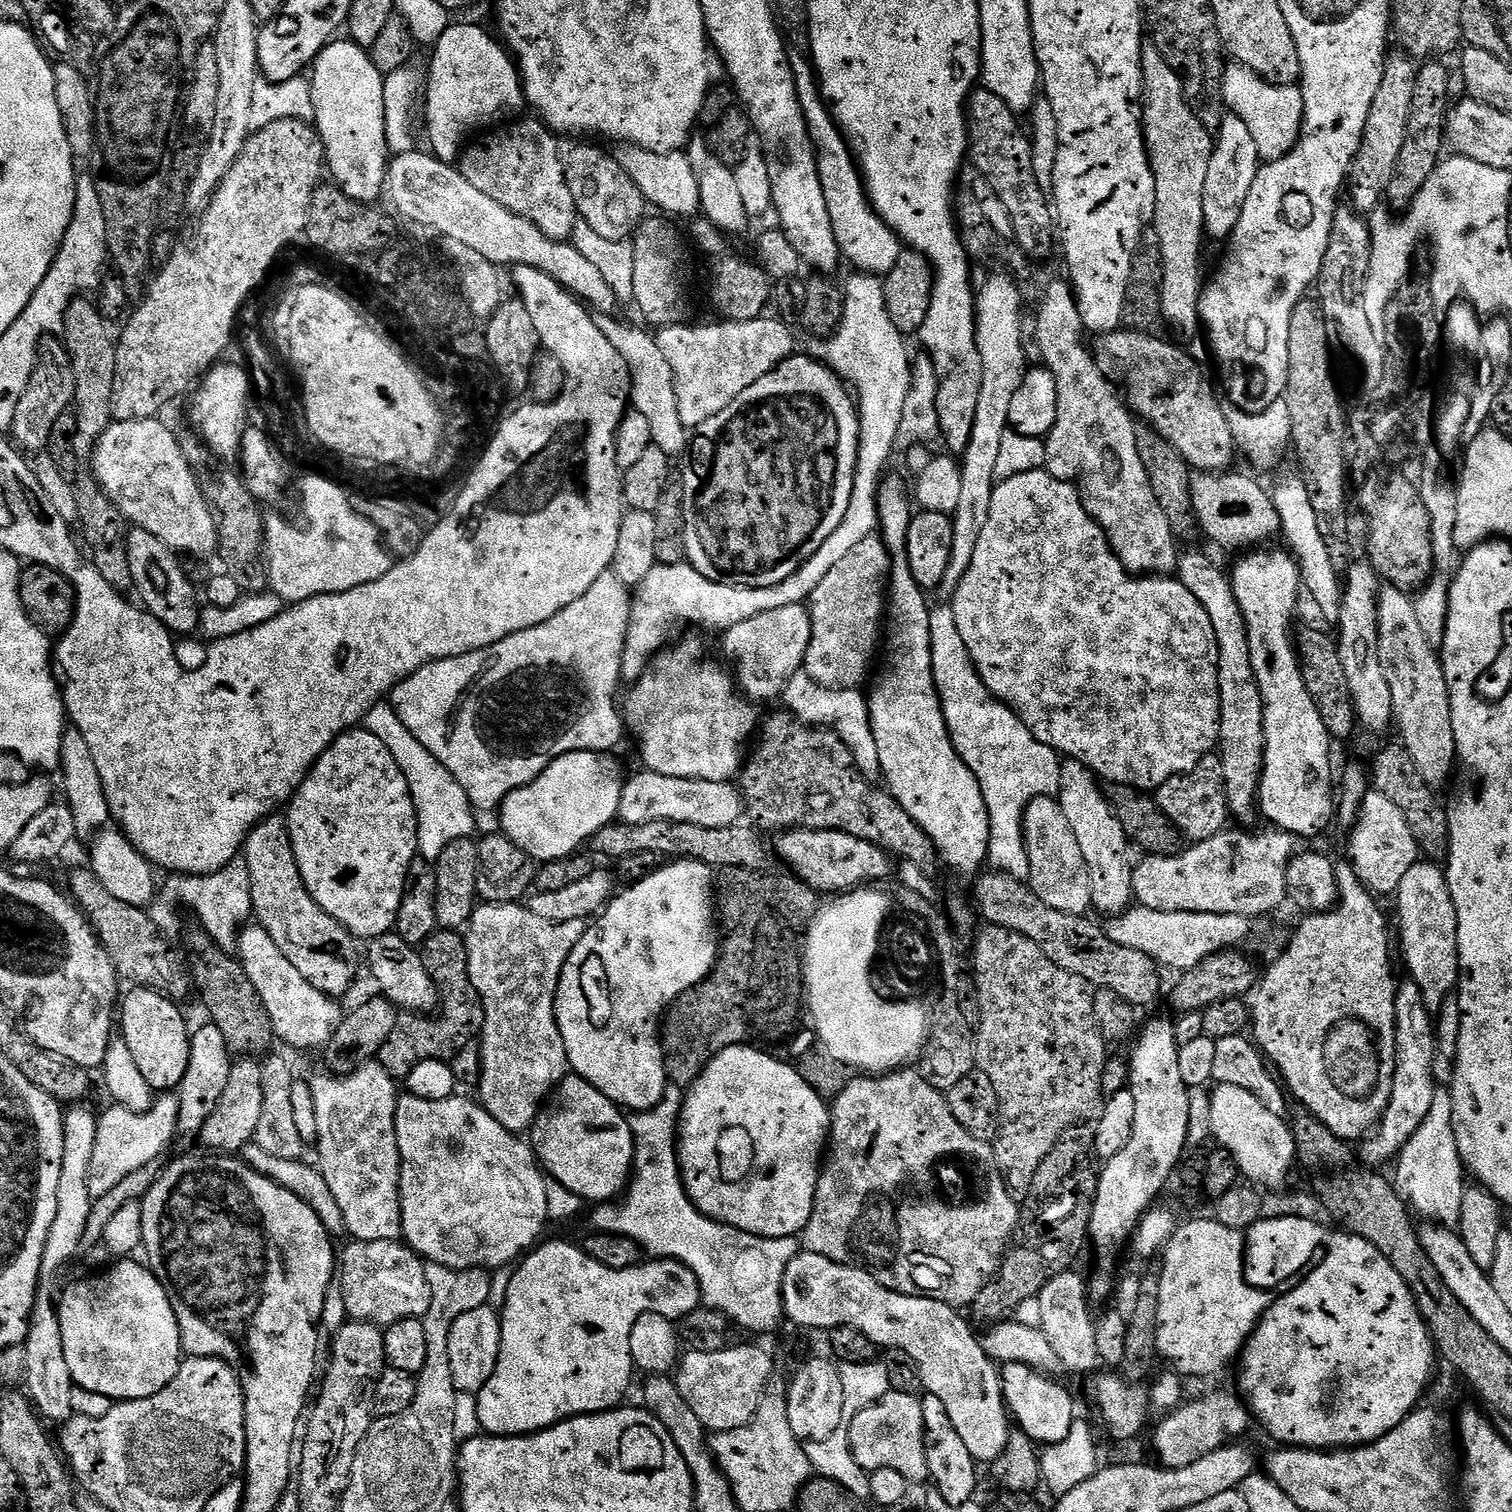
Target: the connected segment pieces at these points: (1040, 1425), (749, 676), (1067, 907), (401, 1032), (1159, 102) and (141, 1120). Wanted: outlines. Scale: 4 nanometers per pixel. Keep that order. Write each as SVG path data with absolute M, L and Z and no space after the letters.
M1005 1364L1000 1372L1000 1383L1004 1385L1004 1402L1009 1413L1018 1423L1019 1431L1026 1433L1037 1445L1060 1444L1074 1426L1076 1408L1072 1396L1051 1375L1035 1372L1025 1364Z
M804 604L766 610L766 614L754 614L754 618L727 629L723 633L724 652L736 663L734 676L739 691L753 702L783 697L784 687L804 667L811 633L812 619Z
M1039 796L1026 806L1024 845L1030 858L1027 883L1034 890L1034 894L1038 894L1038 898L1042 898L1046 906L1062 910L1062 914L1085 915L1092 908L1090 874L1086 858L1082 858L1082 850L1074 838L1074 830L1070 830L1070 822L1056 796Z
M439 929L420 948L423 965L436 984L440 995L438 1012L444 1016L403 1013L381 1048L378 1062L395 1080L407 1079L410 1070L424 1061L455 1061L455 1057L479 1035L484 1025L484 1010L469 978L469 958L461 933L453 929Z
M1151 42L1145 43L1142 54L1140 55L1142 62L1142 127L1144 129L1144 147L1148 154L1148 164L1152 168L1154 174L1154 186L1156 187L1156 205L1154 206L1154 218L1151 227L1155 229L1160 239L1161 248L1161 266L1162 266L1162 284L1161 284L1161 317L1163 323L1168 323L1174 331L1180 336L1192 336L1201 327L1200 322L1200 293L1202 291L1202 279L1200 280L1200 239L1204 240L1206 233L1204 230L1204 215L1202 214L1202 190L1206 190L1206 173L1210 170L1210 158L1212 157L1212 149L1214 147L1213 133L1208 131L1206 126L1202 126L1202 122L1194 114L1194 110L1190 110L1190 106L1186 102L1186 94L1184 87L1180 81L1178 73L1172 69L1170 62L1166 62L1166 58L1162 58L1162 54L1158 52L1155 45Z
M176 1094L157 1095L152 1108L145 1112L111 1107L99 1113L98 1138L94 1138L94 1154L90 1157L88 1185L93 1200L114 1190L126 1174L134 1174L134 1170L142 1170L142 1166L157 1163L168 1143L178 1136L180 1127L180 1098Z

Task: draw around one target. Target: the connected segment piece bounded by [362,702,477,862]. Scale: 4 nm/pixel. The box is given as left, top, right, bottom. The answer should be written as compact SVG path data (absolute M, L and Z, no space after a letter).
M381 702L369 710L362 721L365 732L374 734L386 745L386 750L398 762L398 770L406 774L406 786L410 786L410 794L414 802L414 810L418 818L418 852L425 860L435 861L450 846L450 842L469 839L476 828L476 816L470 798L462 786L458 786L458 778L406 730L402 718L393 710L391 703Z

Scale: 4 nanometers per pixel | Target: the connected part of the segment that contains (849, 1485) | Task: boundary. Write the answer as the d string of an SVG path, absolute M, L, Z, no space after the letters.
M876 1362L871 1366L860 1366L849 1372L852 1373L842 1375L842 1390L846 1398L846 1406L842 1406L842 1418L845 1424L838 1426L838 1430L834 1430L834 1434L830 1434L830 1438L807 1441L804 1449L806 1458L810 1458L810 1466L816 1476L830 1478L834 1482L838 1482L838 1486L842 1486L850 1494L854 1494L854 1498L868 1502L872 1500L872 1491L868 1481L869 1473L865 1472L862 1466L858 1466L858 1462L854 1458L850 1446L848 1425L854 1422L854 1418L863 1408L869 1408L874 1402L881 1400L887 1392L891 1392L892 1387L883 1362Z

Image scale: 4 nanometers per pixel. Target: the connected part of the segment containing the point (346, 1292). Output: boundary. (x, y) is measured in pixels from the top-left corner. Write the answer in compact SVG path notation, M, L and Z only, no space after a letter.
M352 1240L338 1256L339 1271L342 1274L342 1293L345 1299L347 1315L354 1320L387 1326L399 1320L423 1318L430 1310L430 1282L426 1282L425 1261L417 1256L407 1243L395 1240L366 1242Z

